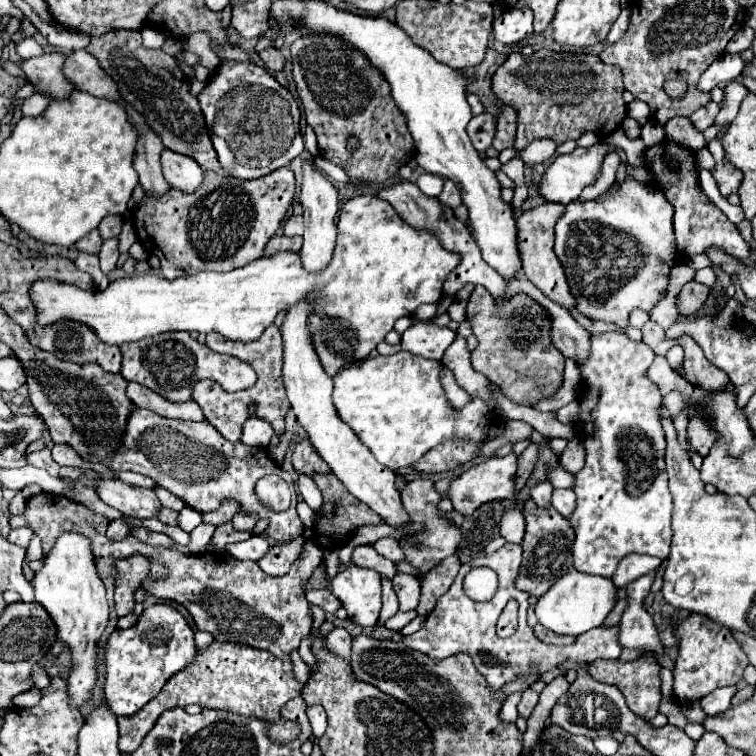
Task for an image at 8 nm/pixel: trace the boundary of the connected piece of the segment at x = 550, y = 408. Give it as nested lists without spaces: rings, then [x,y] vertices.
[[[569,358],[565,360],[565,380],[563,386],[557,390],[557,394],[553,398],[547,398],[543,402],[539,402],[535,408],[541,412],[557,412],[559,408],[567,406],[571,400],[575,400],[581,392],[581,370],[575,366],[575,362]]]

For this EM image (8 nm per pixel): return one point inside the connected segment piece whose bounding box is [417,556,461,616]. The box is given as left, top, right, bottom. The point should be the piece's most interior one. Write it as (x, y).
(436, 583)

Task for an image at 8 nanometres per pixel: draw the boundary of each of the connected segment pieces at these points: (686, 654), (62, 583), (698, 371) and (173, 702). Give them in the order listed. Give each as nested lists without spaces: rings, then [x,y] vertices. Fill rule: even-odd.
[[[689,614],[683,620],[675,620],[673,630],[679,642],[679,654],[673,668],[673,698],[677,704],[695,702],[719,686],[735,686],[741,680],[749,660],[725,626],[717,626],[701,614]]]
[[[75,532],[59,536],[53,550],[45,556],[45,566],[35,574],[33,590],[35,602],[39,602],[55,622],[57,640],[69,648],[71,666],[67,678],[67,698],[69,706],[79,710],[93,696],[97,680],[97,644],[109,620],[105,586],[97,576],[91,542]]]
[[[681,336],[675,340],[675,344],[683,346],[685,350],[685,378],[705,390],[723,390],[727,386],[727,374],[713,366],[703,350],[697,346],[697,342],[693,342],[693,338],[689,336]]]
[[[211,642],[205,650],[197,650],[197,658],[193,660],[193,666],[187,666],[181,670],[181,674],[173,674],[169,682],[163,686],[161,694],[149,706],[141,708],[137,714],[129,718],[117,716],[119,722],[119,750],[121,754],[131,754],[141,740],[145,738],[147,730],[155,726],[161,712],[187,704],[199,704],[203,708],[221,708],[229,712],[237,712],[243,716],[255,716],[263,720],[271,720],[273,726],[269,730],[271,740],[275,742],[291,742],[299,734],[299,726],[293,722],[287,722],[279,716],[281,706],[301,696],[303,684],[295,680],[291,658],[277,658],[265,650],[257,650],[251,646],[239,646],[235,642]]]

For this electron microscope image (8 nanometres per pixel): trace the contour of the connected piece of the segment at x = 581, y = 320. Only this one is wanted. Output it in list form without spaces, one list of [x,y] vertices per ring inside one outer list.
[[[575,307],[569,309],[570,314],[575,320],[590,334],[598,334],[604,332],[625,333],[625,328],[620,328],[614,323],[606,323],[604,321],[591,321],[580,314]]]

